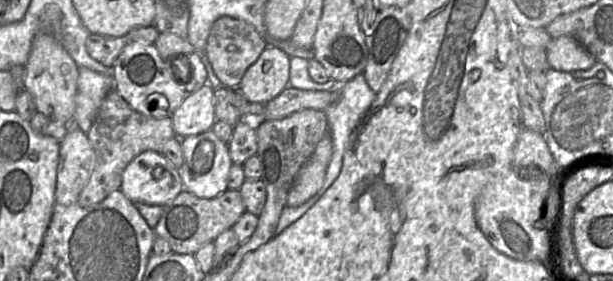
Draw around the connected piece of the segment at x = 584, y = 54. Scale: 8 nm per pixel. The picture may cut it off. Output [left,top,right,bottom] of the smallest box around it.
[545,36,596,71]

